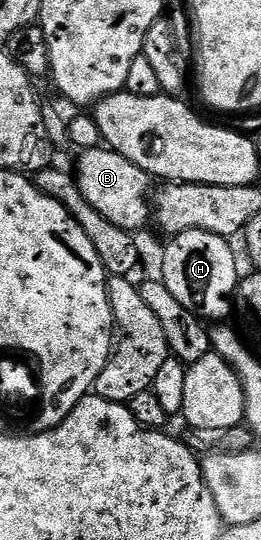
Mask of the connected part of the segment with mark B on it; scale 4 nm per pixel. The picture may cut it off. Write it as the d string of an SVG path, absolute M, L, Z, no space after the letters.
M96 146L93 150L81 150L74 169L74 177L82 196L90 200L93 208L98 208L106 220L118 224L118 228L139 232L147 222L150 222L150 175L138 168L126 156L105 148Z

